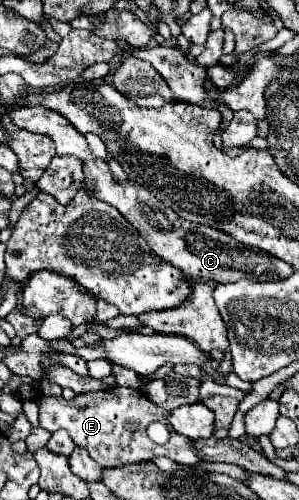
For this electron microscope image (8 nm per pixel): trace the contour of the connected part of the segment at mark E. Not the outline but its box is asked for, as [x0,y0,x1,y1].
[33,386,199,468]

